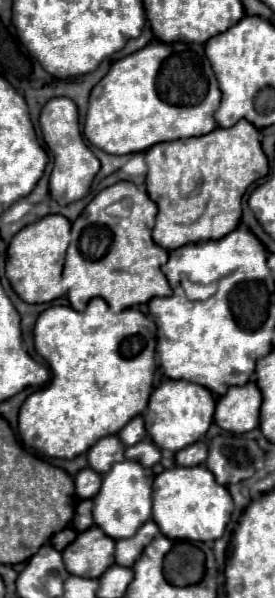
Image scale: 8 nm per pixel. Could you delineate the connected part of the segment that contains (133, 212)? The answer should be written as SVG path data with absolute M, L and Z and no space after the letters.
M120 181L112 187L106 187L88 203L82 215L72 223L70 247L68 247L66 265L64 265L64 277L68 277L70 281L68 299L72 309L84 311L90 299L102 297L108 303L108 307L118 313L128 307L148 303L154 297L166 297L172 293L164 273L160 271L160 267L168 261L168 251L152 241L154 217L156 217L154 201L148 197L146 191L140 191L130 181Z

